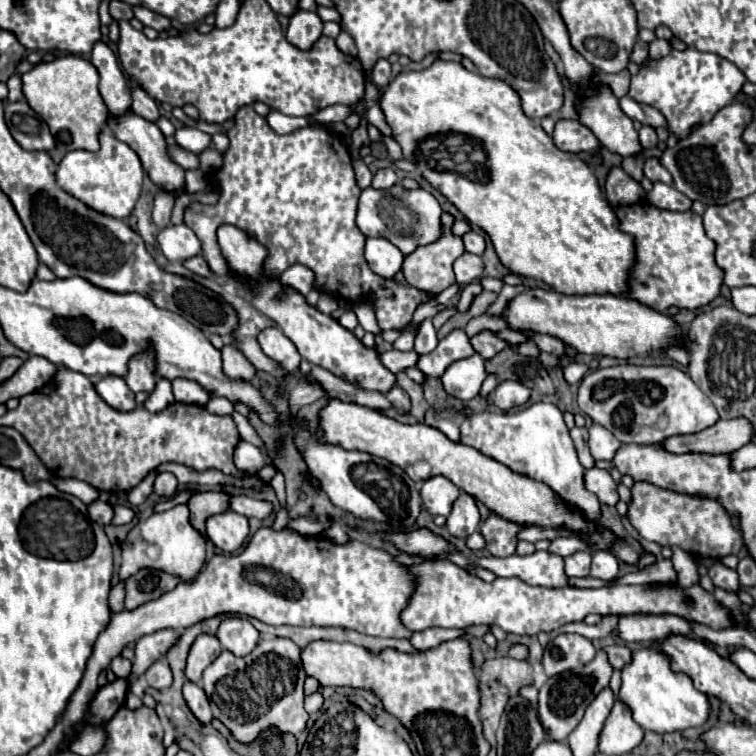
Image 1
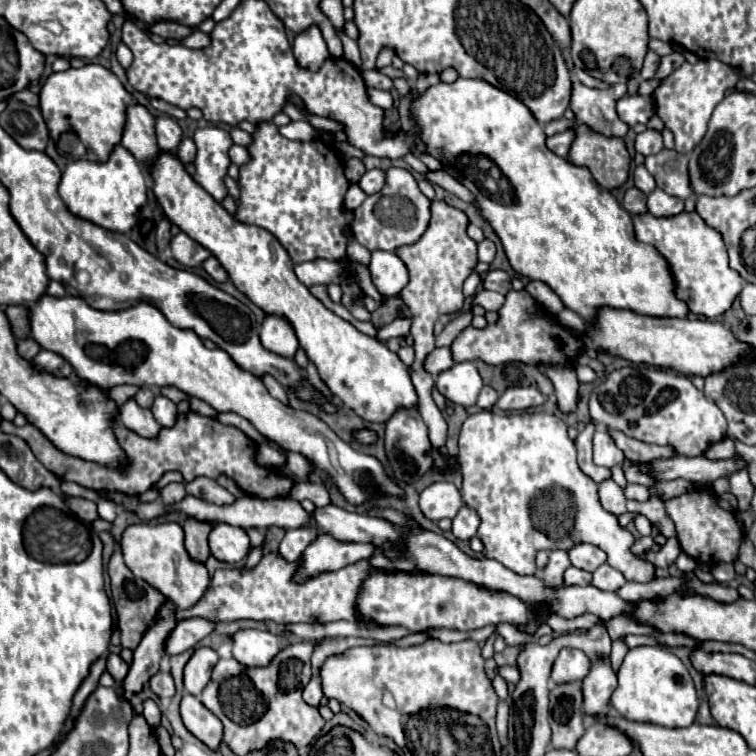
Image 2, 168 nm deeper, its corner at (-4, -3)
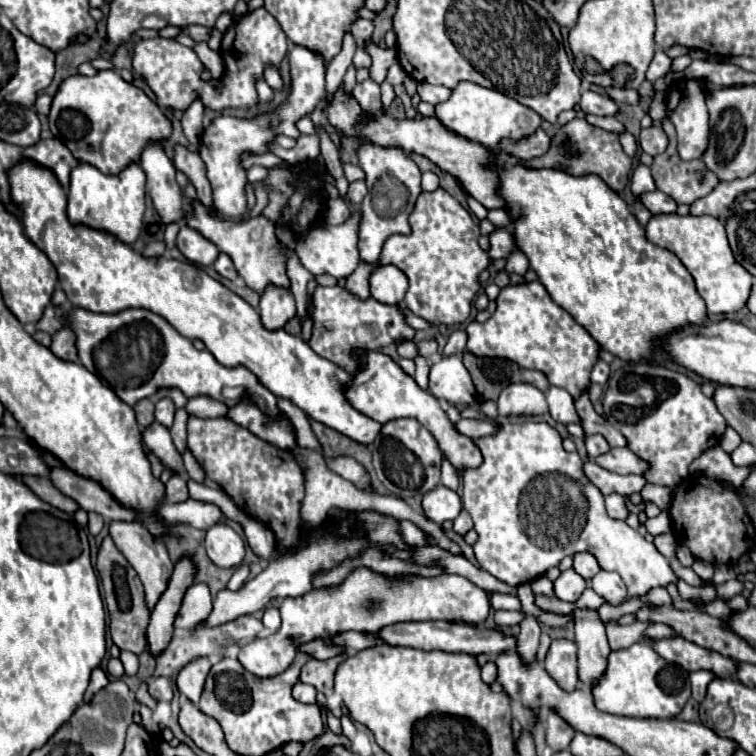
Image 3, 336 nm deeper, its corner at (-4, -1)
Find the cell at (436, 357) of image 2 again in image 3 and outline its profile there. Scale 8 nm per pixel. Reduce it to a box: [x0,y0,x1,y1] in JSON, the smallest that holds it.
[443,331,467,357]

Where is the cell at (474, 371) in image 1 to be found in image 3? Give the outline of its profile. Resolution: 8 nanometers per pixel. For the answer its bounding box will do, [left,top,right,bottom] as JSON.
[429,357,475,405]

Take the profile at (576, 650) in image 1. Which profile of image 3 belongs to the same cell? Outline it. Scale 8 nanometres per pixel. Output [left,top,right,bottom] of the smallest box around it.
[545,639,577,689]

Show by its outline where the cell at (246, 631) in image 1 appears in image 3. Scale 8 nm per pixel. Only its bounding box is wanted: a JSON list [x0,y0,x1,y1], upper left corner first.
[239,567,489,677]

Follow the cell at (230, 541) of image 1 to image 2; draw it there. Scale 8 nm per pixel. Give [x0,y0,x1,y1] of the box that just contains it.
[209,523,249,563]

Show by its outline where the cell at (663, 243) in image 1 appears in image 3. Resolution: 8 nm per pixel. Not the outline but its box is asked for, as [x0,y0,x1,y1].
[645,215,753,313]

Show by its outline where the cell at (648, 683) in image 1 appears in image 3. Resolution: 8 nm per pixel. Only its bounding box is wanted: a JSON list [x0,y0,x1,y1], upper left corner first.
[593,641,691,719]

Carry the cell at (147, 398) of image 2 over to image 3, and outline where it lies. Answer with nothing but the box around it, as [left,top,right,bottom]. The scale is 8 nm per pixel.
[135,399,155,427]

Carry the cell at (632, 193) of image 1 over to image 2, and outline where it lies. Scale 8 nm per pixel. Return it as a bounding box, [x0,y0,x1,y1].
[623,187,647,215]

